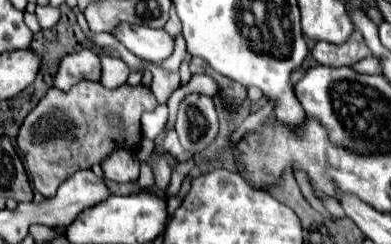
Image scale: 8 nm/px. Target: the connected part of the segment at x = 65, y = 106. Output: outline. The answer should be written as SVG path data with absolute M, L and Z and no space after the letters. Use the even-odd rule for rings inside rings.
M82 80L74 84L70 92L50 88L38 102L38 106L26 116L16 138L34 188L44 198L50 198L68 176L78 170L90 168L92 164L98 164L104 154L110 154L114 150L112 140L142 140L140 116L142 112L152 112L156 106L158 102L152 96L150 88L142 84L124 84L108 90L100 82ZM108 114L118 114L122 118L122 126L110 128L106 124Z

